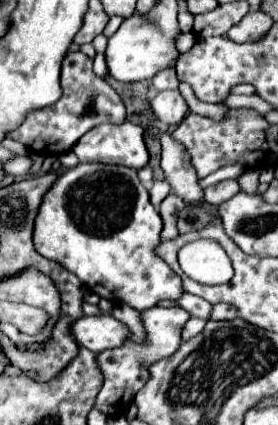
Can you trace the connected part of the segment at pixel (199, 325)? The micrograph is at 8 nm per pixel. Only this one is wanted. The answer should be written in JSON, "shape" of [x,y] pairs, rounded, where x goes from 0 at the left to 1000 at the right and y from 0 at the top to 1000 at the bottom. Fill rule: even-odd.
{"shape":[[[680,748],[680,758],[673,758],[665,772],[658,772],[651,795],[658,795],[658,800],[680,800],[680,795],[709,791],[709,786],[730,776],[730,767],[737,767],[737,753],[730,753],[730,748]]]}

